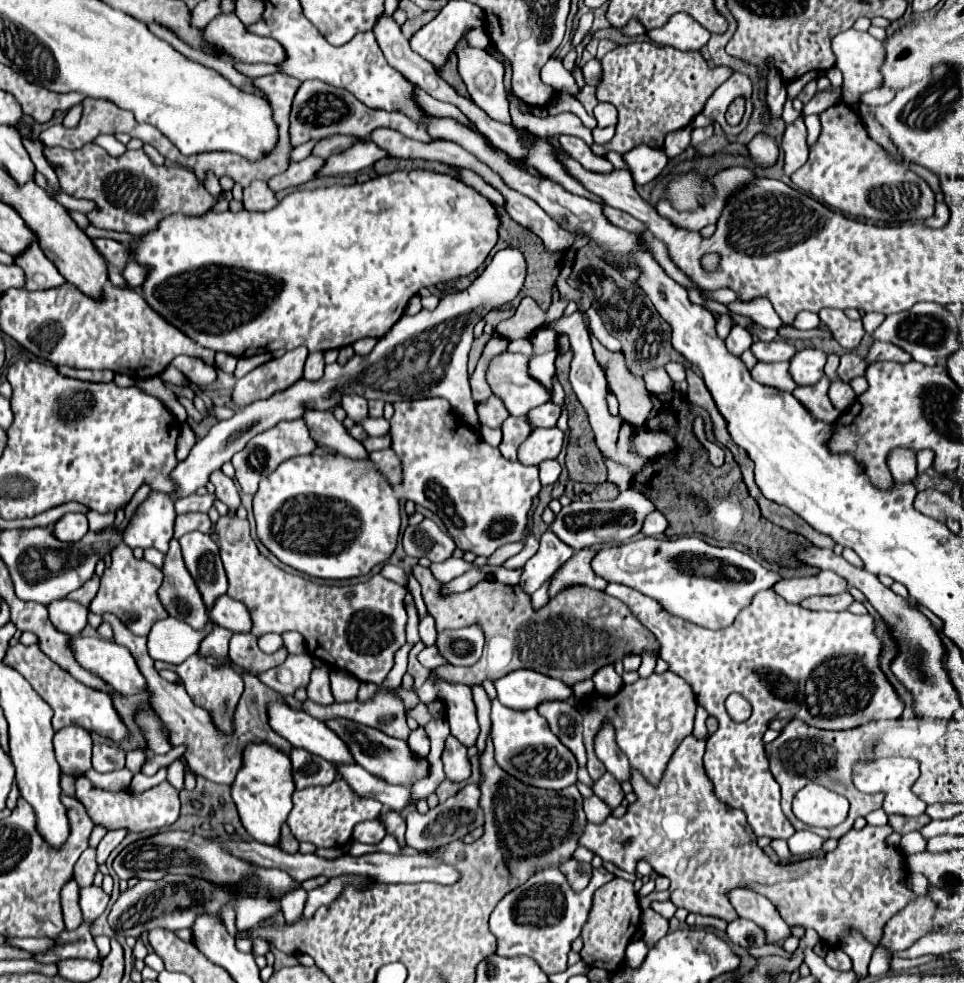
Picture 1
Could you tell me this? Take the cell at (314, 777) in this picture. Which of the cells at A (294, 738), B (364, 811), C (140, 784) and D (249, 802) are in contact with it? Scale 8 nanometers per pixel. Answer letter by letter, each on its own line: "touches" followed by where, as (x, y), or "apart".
A: touches (314, 754)
B: touches (316, 786)
C: apart
D: touches (291, 772)

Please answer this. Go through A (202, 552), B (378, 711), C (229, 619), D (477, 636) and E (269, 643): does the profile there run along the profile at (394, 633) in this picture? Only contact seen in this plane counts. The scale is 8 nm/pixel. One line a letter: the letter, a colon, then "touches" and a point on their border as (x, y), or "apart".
A: touches (223, 568)
B: touches (393, 664)
C: touches (246, 606)
D: apart
E: touches (268, 633)

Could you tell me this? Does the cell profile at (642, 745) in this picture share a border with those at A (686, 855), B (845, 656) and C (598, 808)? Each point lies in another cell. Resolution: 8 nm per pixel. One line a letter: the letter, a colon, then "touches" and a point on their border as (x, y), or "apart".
A: touches (665, 768)
B: touches (685, 683)
C: apart

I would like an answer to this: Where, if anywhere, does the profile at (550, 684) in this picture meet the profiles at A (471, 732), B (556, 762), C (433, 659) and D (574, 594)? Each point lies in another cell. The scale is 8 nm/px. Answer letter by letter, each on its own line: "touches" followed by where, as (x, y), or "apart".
A: apart
B: touches (512, 707)
C: apart
D: touches (535, 671)

